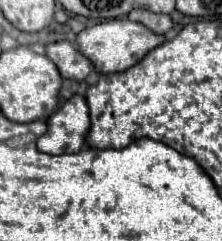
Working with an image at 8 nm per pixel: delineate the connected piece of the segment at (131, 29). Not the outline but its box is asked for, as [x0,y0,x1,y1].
[76,18,166,74]

